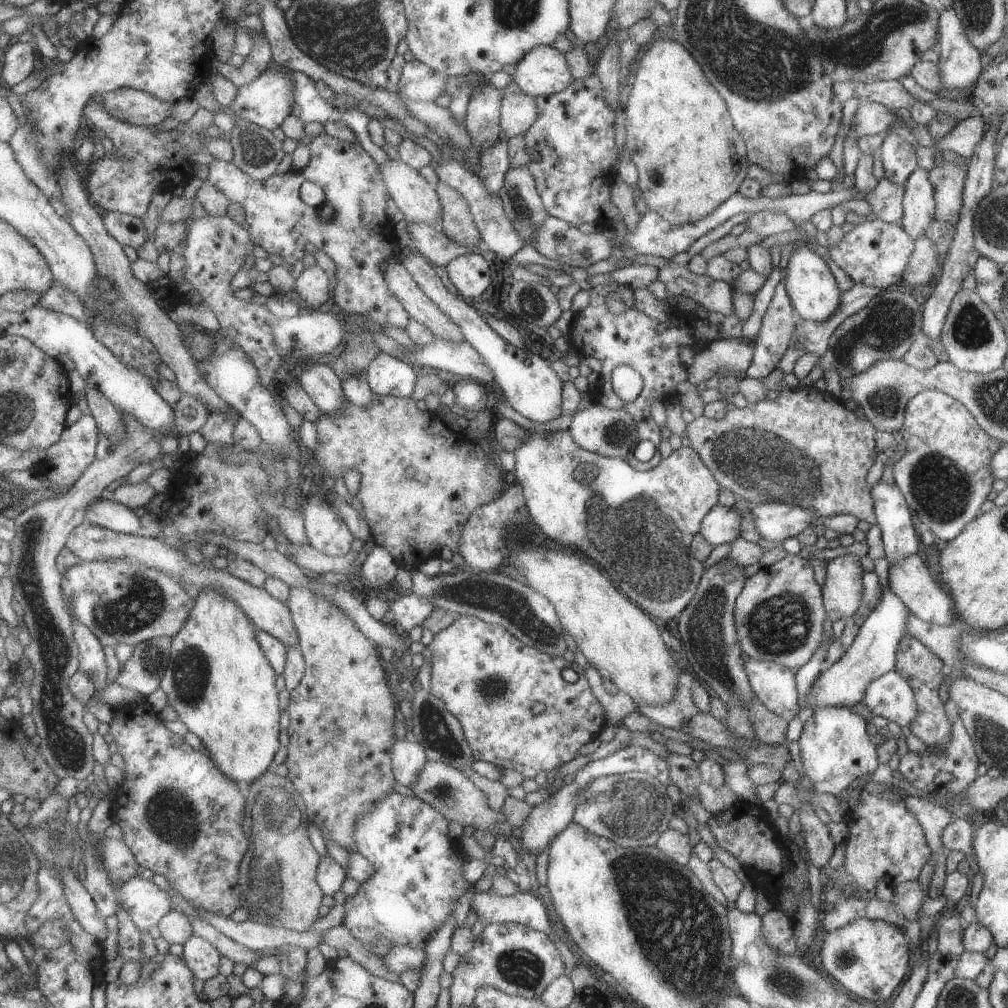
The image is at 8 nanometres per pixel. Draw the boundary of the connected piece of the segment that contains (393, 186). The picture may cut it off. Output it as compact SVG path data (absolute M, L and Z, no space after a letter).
M391 159L385 165L381 165L380 169L384 174L384 183L389 189L392 199L408 223L429 223L435 227L441 227L441 222L444 220L444 206L435 185L427 182L421 176L421 172L403 160Z

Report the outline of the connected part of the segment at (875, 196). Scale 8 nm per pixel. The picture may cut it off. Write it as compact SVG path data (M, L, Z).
M885 178L880 179L873 192L864 199L870 206L870 218L900 226L904 190L903 183L894 183Z

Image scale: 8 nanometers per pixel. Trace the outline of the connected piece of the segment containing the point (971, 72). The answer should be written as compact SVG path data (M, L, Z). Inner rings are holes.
M953 8L944 10L944 12L938 16L938 38L936 47L938 53L938 62L936 65L938 66L938 75L940 76L943 88L946 88L948 91L953 88L965 90L965 88L969 88L969 86L974 88L974 84L981 72L985 59L979 51L976 51L975 48L969 44Z

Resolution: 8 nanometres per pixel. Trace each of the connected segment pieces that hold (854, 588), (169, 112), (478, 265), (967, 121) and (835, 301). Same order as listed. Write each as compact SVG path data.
M844 554L826 564L822 583L822 603L824 613L830 622L846 620L859 608L863 587L861 575L864 573L855 554Z
M122 88L104 92L103 96L103 104L114 117L137 126L159 126L174 116L177 104L137 89Z
M483 254L461 255L446 270L458 294L466 300L479 298L493 282L491 264Z
M972 114L959 121L949 134L935 141L934 148L939 151L951 150L968 161L982 141L986 127L981 117Z
M796 246L790 253L784 272L784 287L796 318L821 322L834 313L839 306L841 292L825 262L809 246Z

